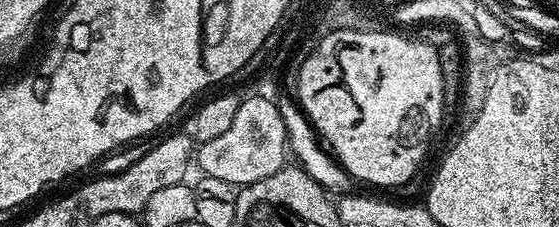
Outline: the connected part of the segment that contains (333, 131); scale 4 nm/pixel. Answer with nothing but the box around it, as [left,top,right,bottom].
[298,28,444,186]

